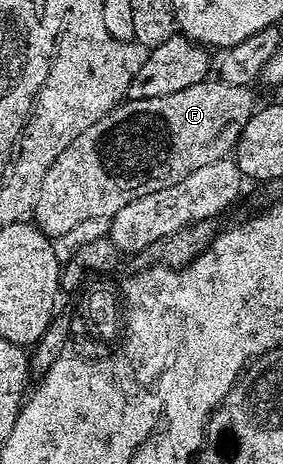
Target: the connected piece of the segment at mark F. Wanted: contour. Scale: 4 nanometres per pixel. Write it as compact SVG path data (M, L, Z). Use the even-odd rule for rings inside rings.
M207 79L172 94L123 100L84 135L76 135L48 167L34 205L33 224L56 239L84 219L111 219L128 203L180 183L208 163L229 158L255 111L254 91L248 85Z

